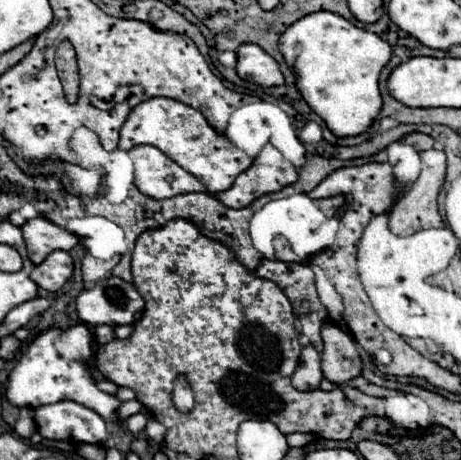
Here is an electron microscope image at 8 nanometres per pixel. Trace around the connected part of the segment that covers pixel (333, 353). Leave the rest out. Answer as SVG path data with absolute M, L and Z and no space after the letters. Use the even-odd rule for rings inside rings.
M329 319L321 325L321 337L325 343L325 349L321 353L323 377L329 379L333 385L343 385L359 377L363 371L363 363L351 333Z

